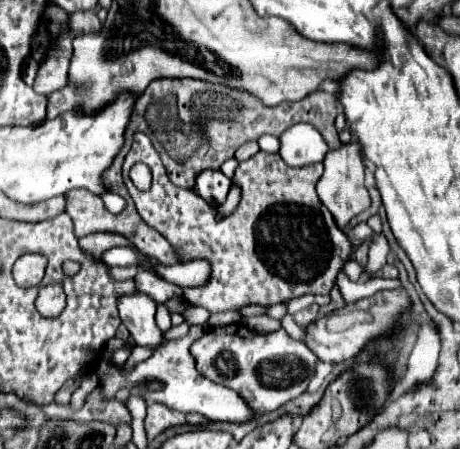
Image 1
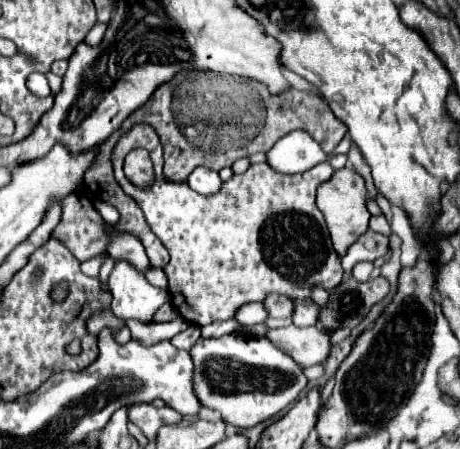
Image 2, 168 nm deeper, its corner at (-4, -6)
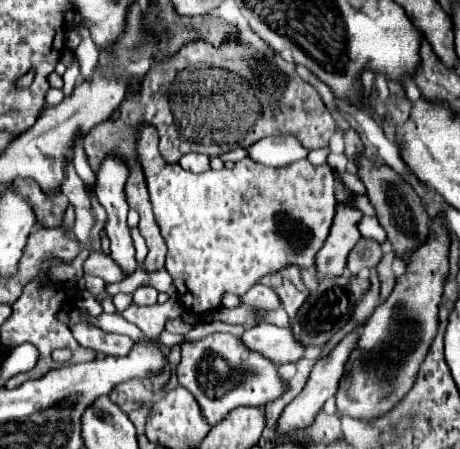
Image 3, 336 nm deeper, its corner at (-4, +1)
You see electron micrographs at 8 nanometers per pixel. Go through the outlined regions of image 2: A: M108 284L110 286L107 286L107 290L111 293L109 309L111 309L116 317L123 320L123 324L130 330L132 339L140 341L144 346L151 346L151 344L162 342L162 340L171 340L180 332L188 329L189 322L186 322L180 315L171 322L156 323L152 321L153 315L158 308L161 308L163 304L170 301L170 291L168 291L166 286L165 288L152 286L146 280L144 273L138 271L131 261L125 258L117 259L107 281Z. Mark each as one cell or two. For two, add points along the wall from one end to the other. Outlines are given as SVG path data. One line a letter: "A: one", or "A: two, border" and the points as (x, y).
A: two, border (123, 320), (134, 318), (146, 322), (153, 321)

